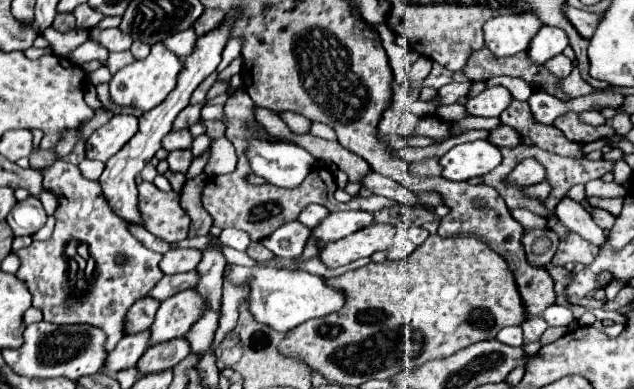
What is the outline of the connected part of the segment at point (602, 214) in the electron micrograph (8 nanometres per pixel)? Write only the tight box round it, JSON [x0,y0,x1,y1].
[592,208,616,230]

